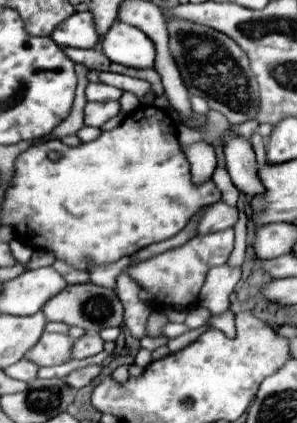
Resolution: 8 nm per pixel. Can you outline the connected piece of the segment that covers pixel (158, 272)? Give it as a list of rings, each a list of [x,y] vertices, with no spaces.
[[[225,229],[225,231],[211,233],[211,235],[193,237],[185,245],[163,251],[163,253],[159,253],[155,257],[149,257],[145,261],[133,261],[131,257],[123,257],[113,265],[93,269],[89,277],[91,277],[91,283],[95,283],[95,285],[115,289],[117,277],[121,273],[127,273],[143,291],[147,291],[147,293],[151,293],[155,297],[157,305],[187,309],[187,307],[197,305],[199,291],[201,291],[201,285],[205,281],[207,271],[211,267],[217,267],[217,265],[225,265],[231,251],[233,251],[233,229]]]

